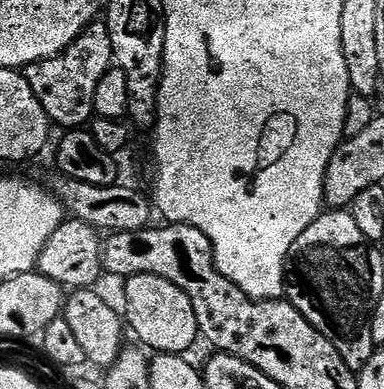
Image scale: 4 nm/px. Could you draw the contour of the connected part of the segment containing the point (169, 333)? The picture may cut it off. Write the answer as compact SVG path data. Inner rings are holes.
M159 275L126 277L123 285L125 285L123 317L132 336L134 333L146 350L154 349L152 352L157 355L188 354L188 349L199 341L195 307L191 307L191 299L187 299L187 295L183 295L183 291L175 287L175 283L167 283L167 279L159 279Z

